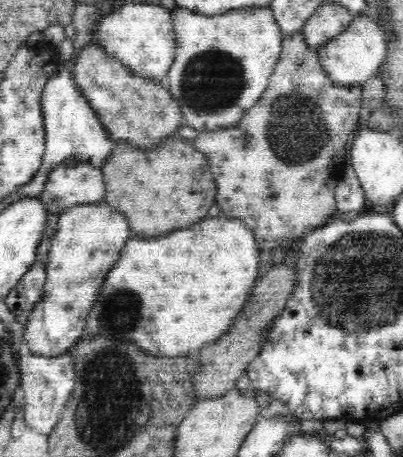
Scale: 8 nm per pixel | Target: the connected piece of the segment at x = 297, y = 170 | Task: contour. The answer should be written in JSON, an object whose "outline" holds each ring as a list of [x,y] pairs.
{"outline":[[[303,31],[284,37],[281,54],[263,96],[233,126],[202,131],[195,148],[207,156],[217,187],[221,215],[240,218],[254,231],[259,248],[285,247],[303,234],[327,224],[337,212],[335,188],[348,163],[349,140],[360,118],[362,87],[339,85],[326,74],[318,53],[307,48]]]}

